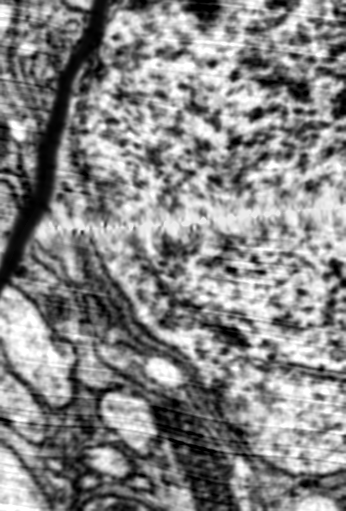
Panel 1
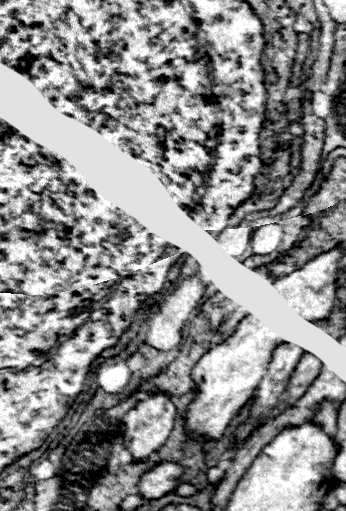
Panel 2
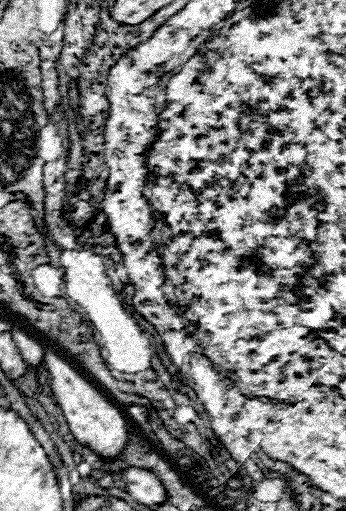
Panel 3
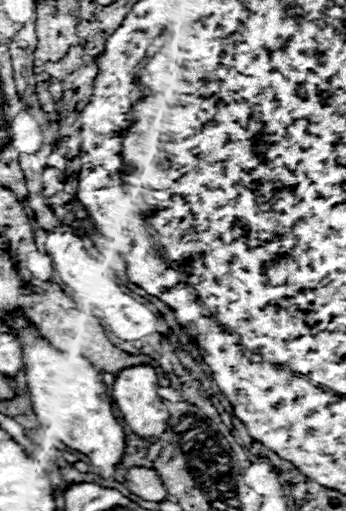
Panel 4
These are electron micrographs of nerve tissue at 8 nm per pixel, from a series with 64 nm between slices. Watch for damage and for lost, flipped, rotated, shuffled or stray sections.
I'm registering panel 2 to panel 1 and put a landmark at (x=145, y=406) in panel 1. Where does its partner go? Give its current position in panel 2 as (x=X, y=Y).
(x=133, y=420)

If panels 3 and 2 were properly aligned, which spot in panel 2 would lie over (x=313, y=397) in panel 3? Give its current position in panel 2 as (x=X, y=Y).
(x=5, y=380)

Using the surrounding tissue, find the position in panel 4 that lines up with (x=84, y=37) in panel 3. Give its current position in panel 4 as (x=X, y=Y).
(x=54, y=29)

